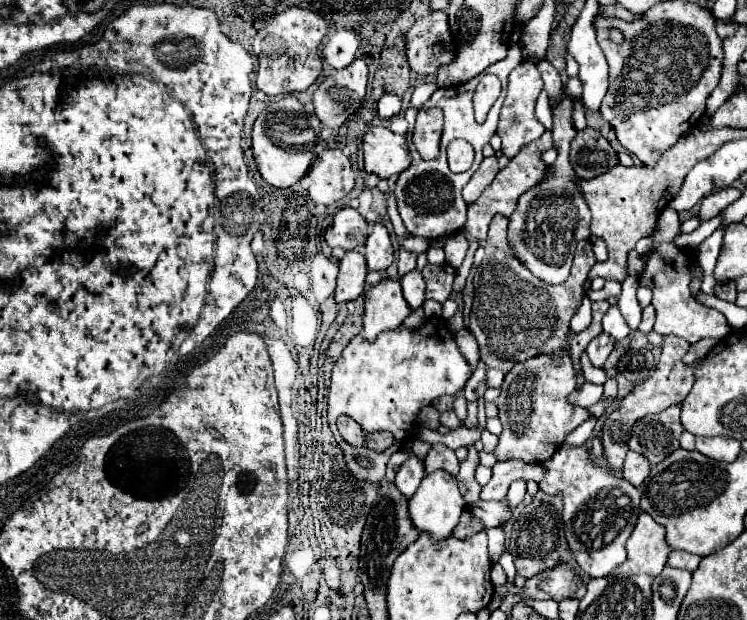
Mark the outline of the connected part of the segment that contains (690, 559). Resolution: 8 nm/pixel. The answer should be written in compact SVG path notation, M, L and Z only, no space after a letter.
M672 550L668 556L668 566L672 566L672 568L682 568L682 570L694 572L698 568L698 564L700 564L700 556L696 556L696 554Z

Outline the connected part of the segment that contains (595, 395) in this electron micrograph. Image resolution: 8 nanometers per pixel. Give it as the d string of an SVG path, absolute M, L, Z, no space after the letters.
M584 382L578 390L574 390L570 396L568 396L568 402L572 406L592 406L596 404L598 400L602 398L602 386L600 384L592 384L592 382Z

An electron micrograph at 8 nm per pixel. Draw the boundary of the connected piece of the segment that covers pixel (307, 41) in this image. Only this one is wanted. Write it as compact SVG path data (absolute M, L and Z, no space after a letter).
M290 7L275 14L252 40L252 50L258 54L256 88L266 96L280 96L302 92L316 82L322 72L322 60L318 56L318 44L328 32L326 20L307 9Z

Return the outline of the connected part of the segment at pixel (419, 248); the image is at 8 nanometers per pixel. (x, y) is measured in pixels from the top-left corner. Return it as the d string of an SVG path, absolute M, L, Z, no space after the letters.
M410 236L410 238L400 238L402 246L406 246L412 252L426 252L428 250L428 240L426 238L418 238L418 236Z

